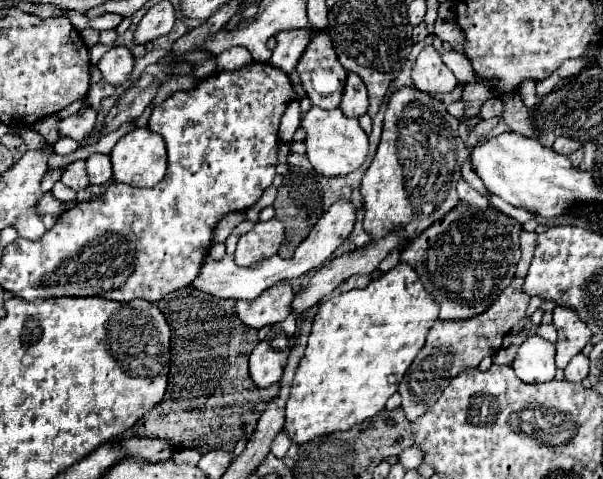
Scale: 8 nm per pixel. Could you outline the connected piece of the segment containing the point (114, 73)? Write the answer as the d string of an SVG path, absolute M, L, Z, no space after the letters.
M114 46L110 48L98 62L98 68L102 72L102 78L112 84L112 86L120 86L124 82L130 80L130 74L134 70L134 54L130 48L126 46Z

